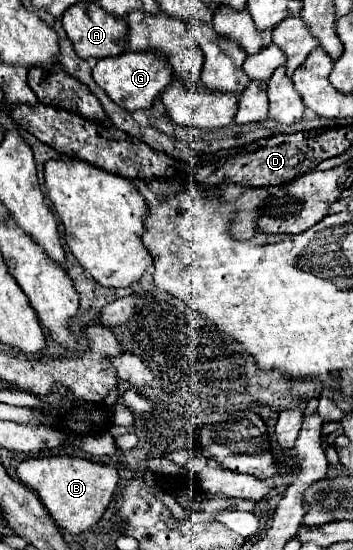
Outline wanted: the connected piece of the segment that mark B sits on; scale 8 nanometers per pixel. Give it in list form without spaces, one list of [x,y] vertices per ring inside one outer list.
[[[75,456],[29,458],[17,466],[17,478],[39,496],[55,524],[69,534],[81,534],[101,520],[119,482],[115,468]]]

